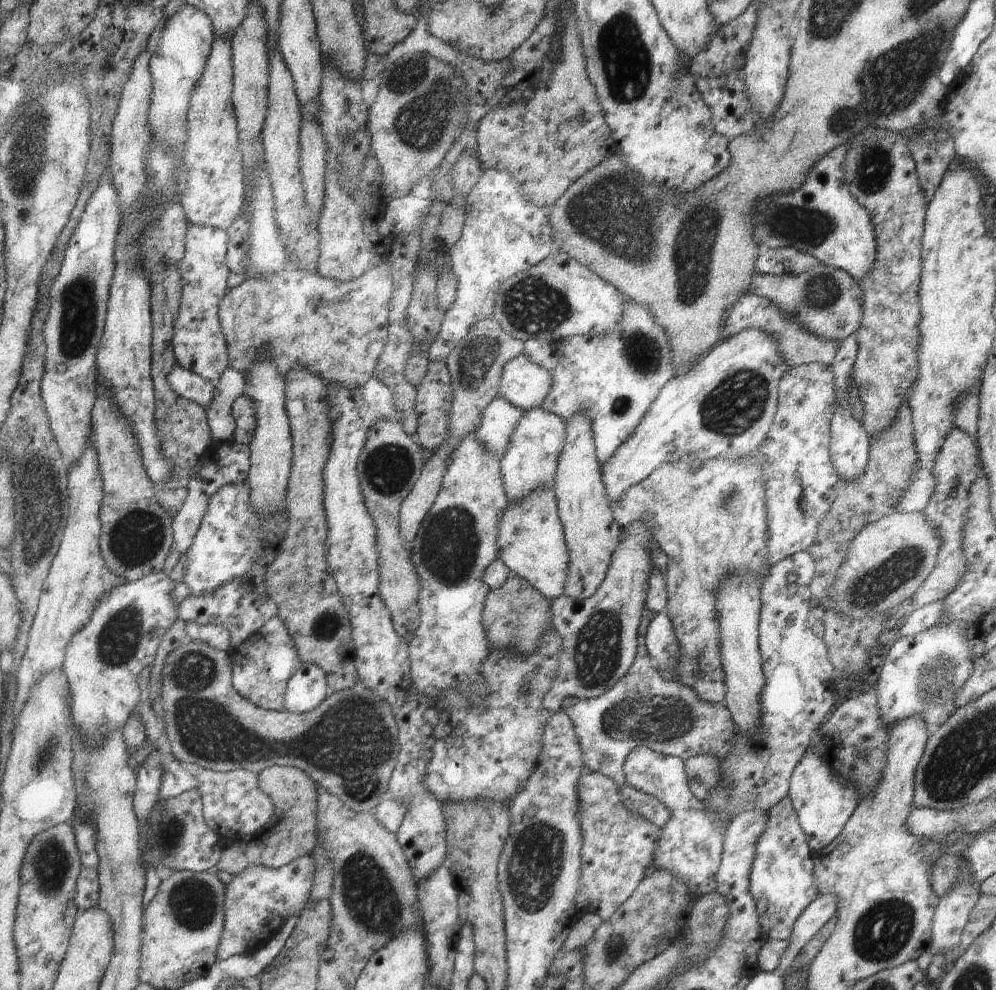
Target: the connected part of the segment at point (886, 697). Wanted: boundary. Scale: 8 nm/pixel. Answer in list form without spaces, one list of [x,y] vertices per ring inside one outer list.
[[[963,623],[933,625],[917,634],[900,637],[893,644],[886,647],[887,653],[883,657],[883,665],[880,667],[874,689],[877,697],[878,713],[887,734],[893,728],[893,725],[900,720],[915,715],[919,715],[931,731],[954,712],[954,698],[969,678],[972,671],[972,662],[974,661],[968,642],[962,635],[965,627]]]

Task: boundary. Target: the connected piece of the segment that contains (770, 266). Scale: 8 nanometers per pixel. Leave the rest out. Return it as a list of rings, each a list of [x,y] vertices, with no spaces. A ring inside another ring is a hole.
[[[791,245],[762,249],[755,261],[756,272],[766,275],[809,274],[823,266],[825,265],[814,256]]]

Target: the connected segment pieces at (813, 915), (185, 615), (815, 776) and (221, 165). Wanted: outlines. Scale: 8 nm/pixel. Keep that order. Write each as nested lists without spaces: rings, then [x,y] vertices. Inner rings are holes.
[[[820,894],[803,909],[803,912],[797,917],[795,924],[792,926],[790,937],[787,940],[788,947],[780,958],[777,968],[778,974],[790,966],[797,952],[801,950],[804,944],[807,944],[810,938],[815,936],[817,930],[827,920],[837,915],[837,901],[835,895]]]
[[[257,565],[245,578],[235,578],[222,587],[211,591],[207,596],[189,595],[179,606],[180,618],[185,622],[196,622],[200,625],[224,626],[230,632],[233,647],[243,644],[257,634],[278,616],[278,604],[270,597],[266,589],[268,566]]]
[[[813,745],[812,749],[804,752],[790,774],[787,794],[812,853],[826,847],[841,832],[849,815],[855,810],[860,794],[853,783],[839,776],[820,757],[820,750],[824,748]]]
[[[223,37],[216,38],[206,71],[195,89],[188,116],[188,139],[184,150],[188,184],[181,194],[181,203],[189,222],[205,228],[229,230],[242,214],[247,200],[247,176],[234,107],[233,60],[232,42]]]

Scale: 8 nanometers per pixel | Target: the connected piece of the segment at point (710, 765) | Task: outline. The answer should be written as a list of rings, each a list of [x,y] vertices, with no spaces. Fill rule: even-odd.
[[[695,755],[685,761],[691,792],[700,801],[706,801],[720,784],[720,764],[711,755]]]

